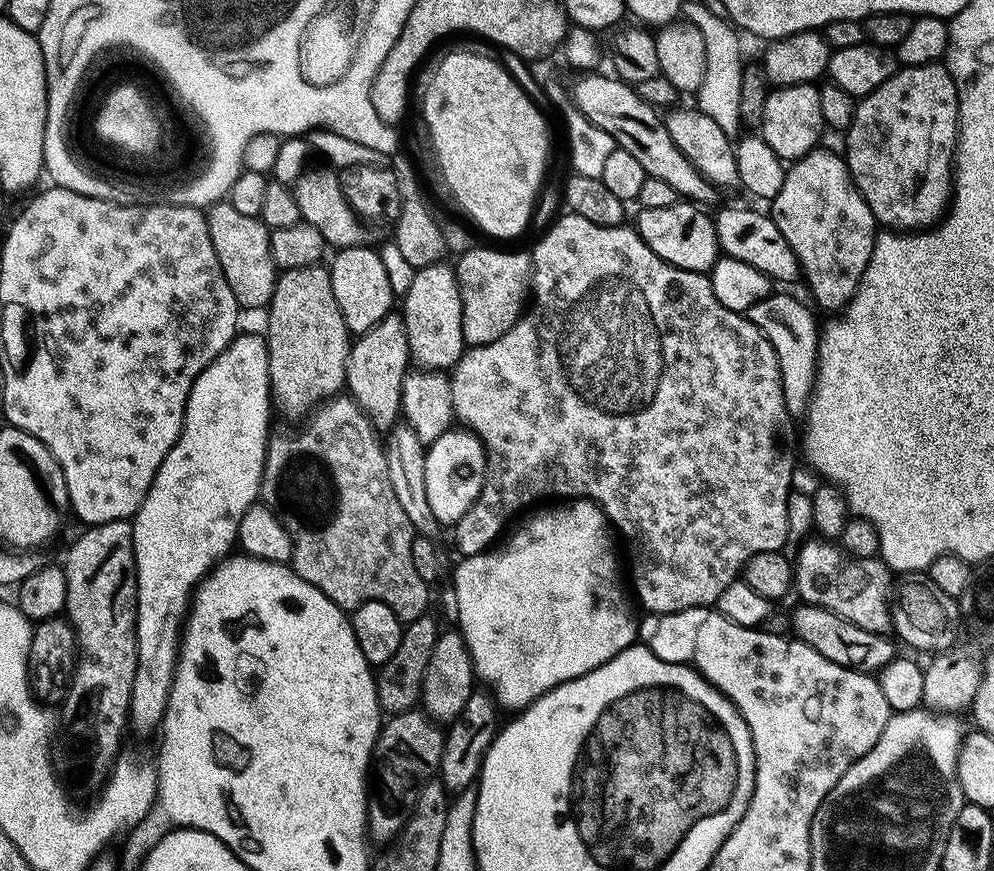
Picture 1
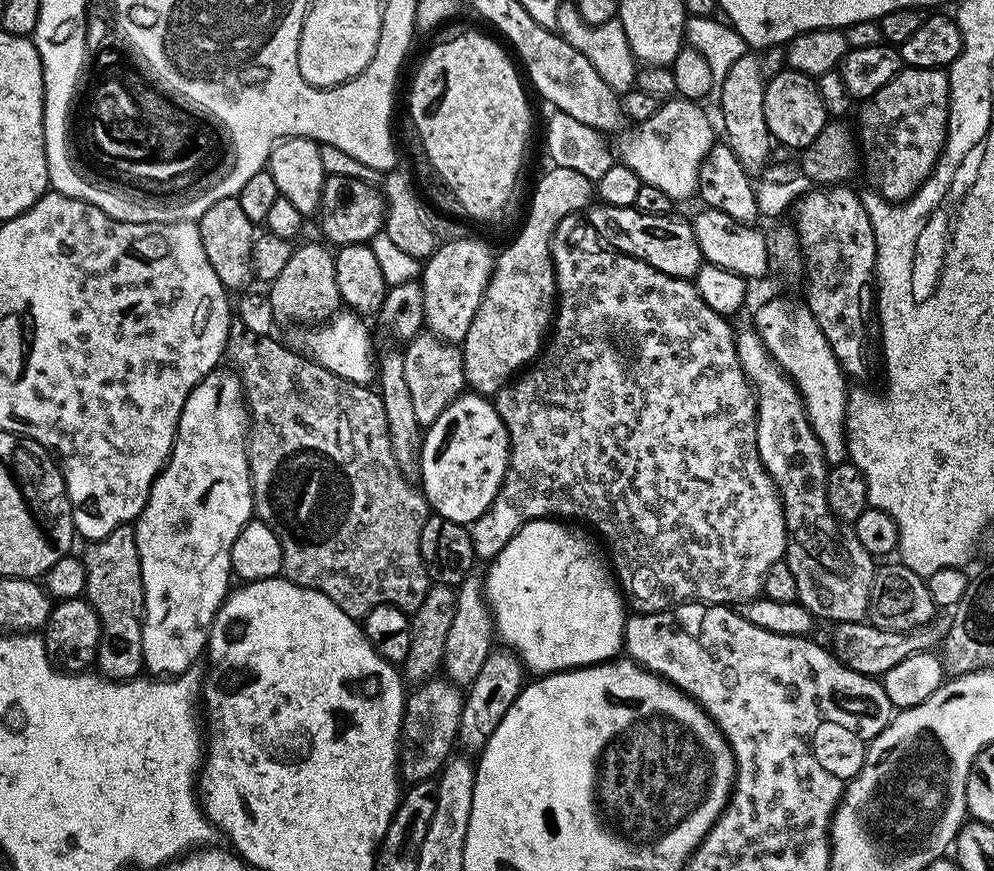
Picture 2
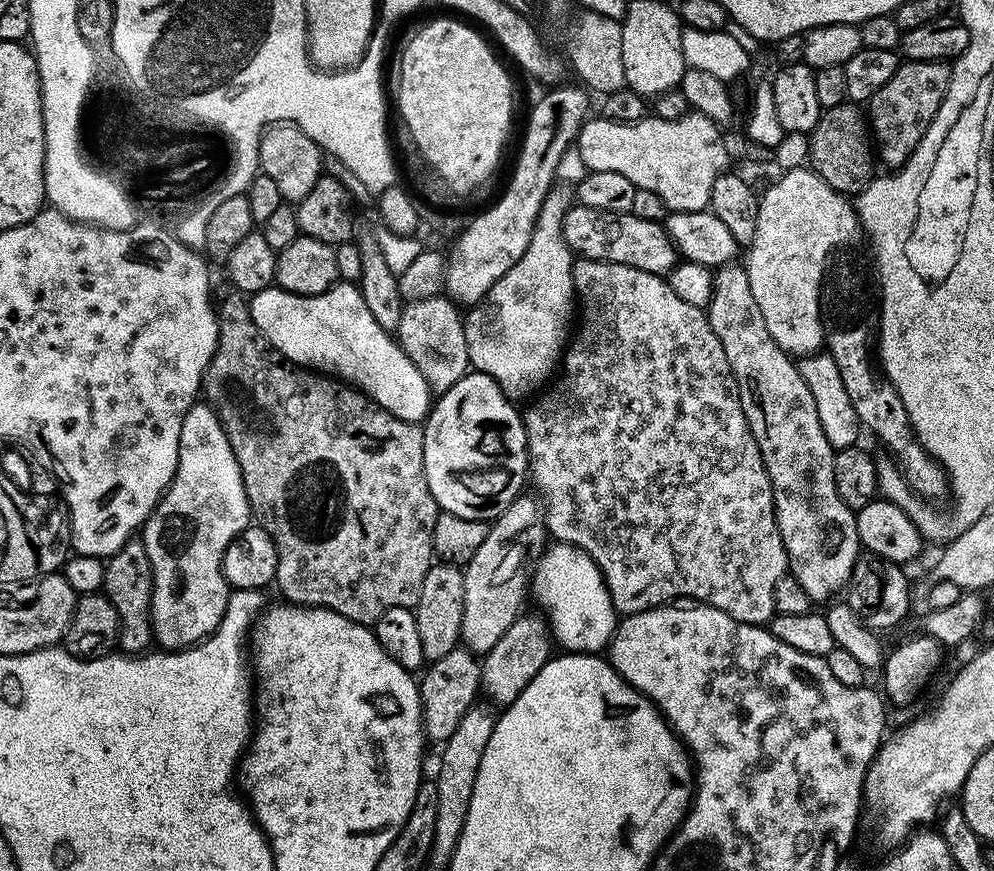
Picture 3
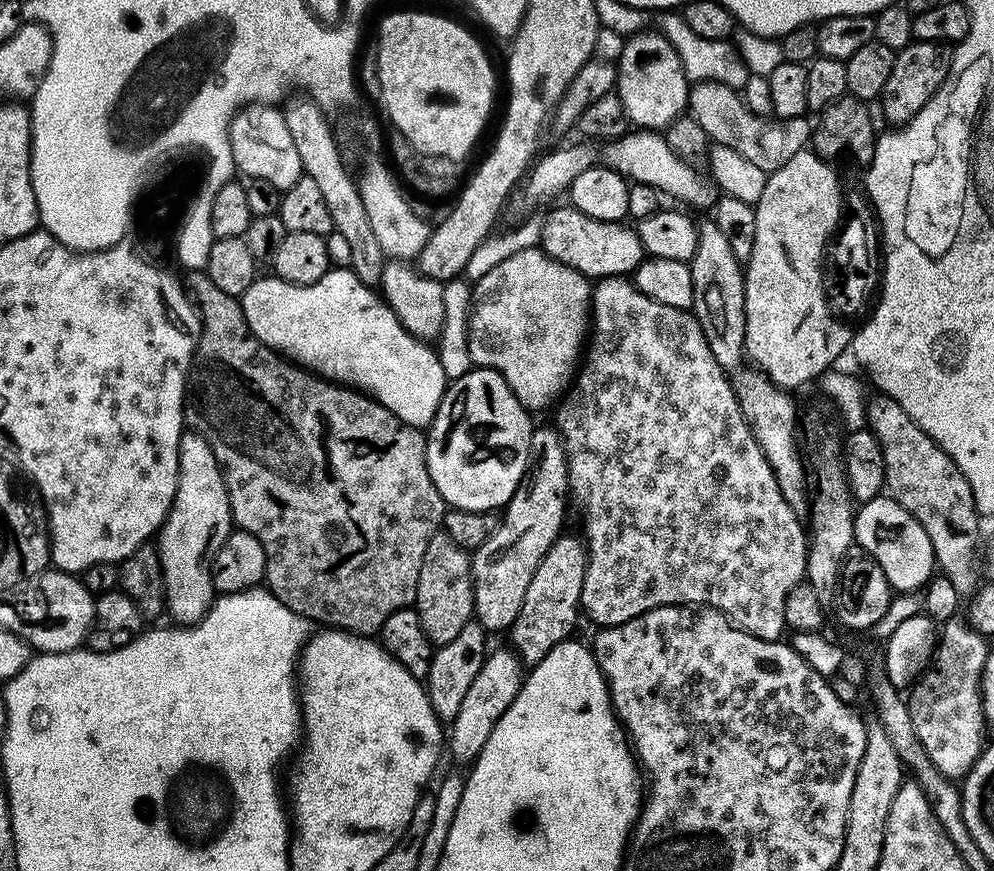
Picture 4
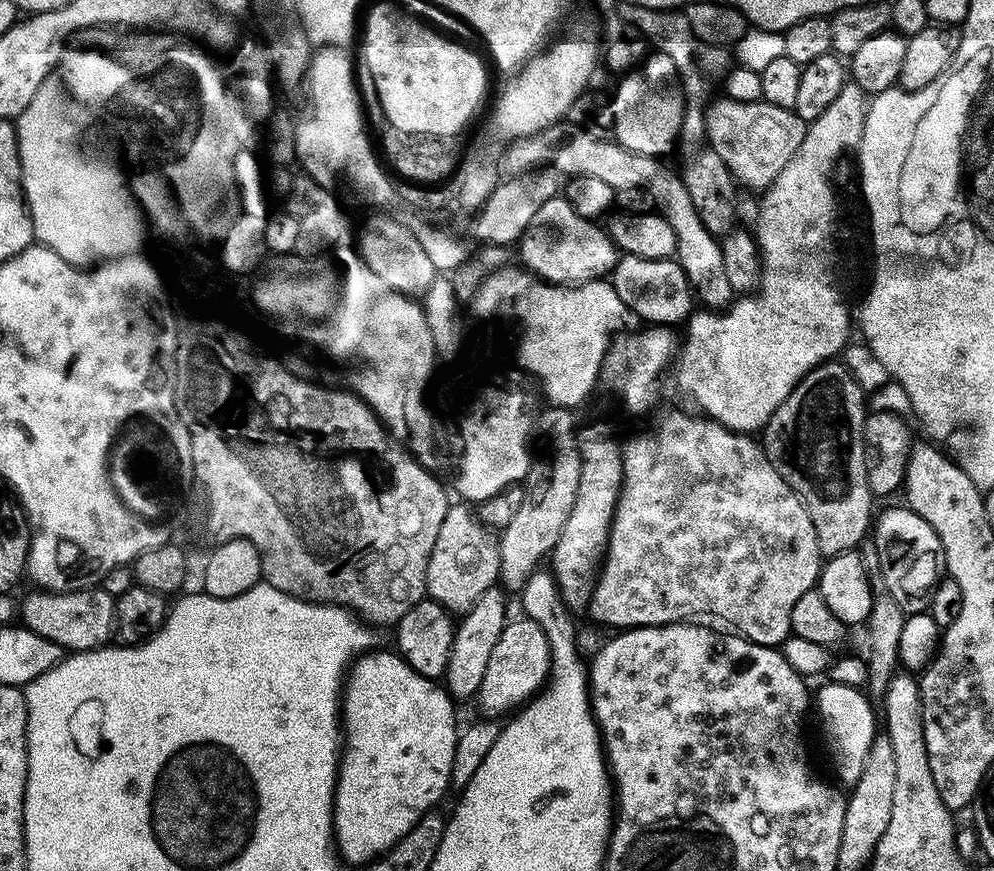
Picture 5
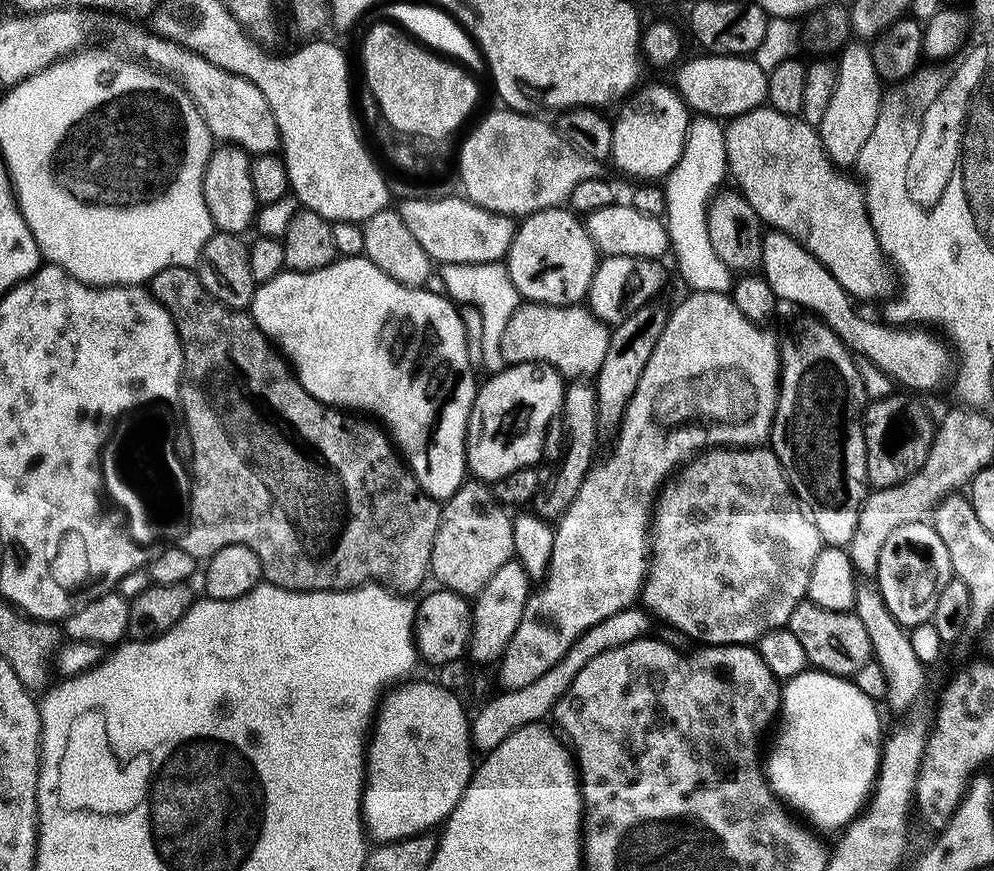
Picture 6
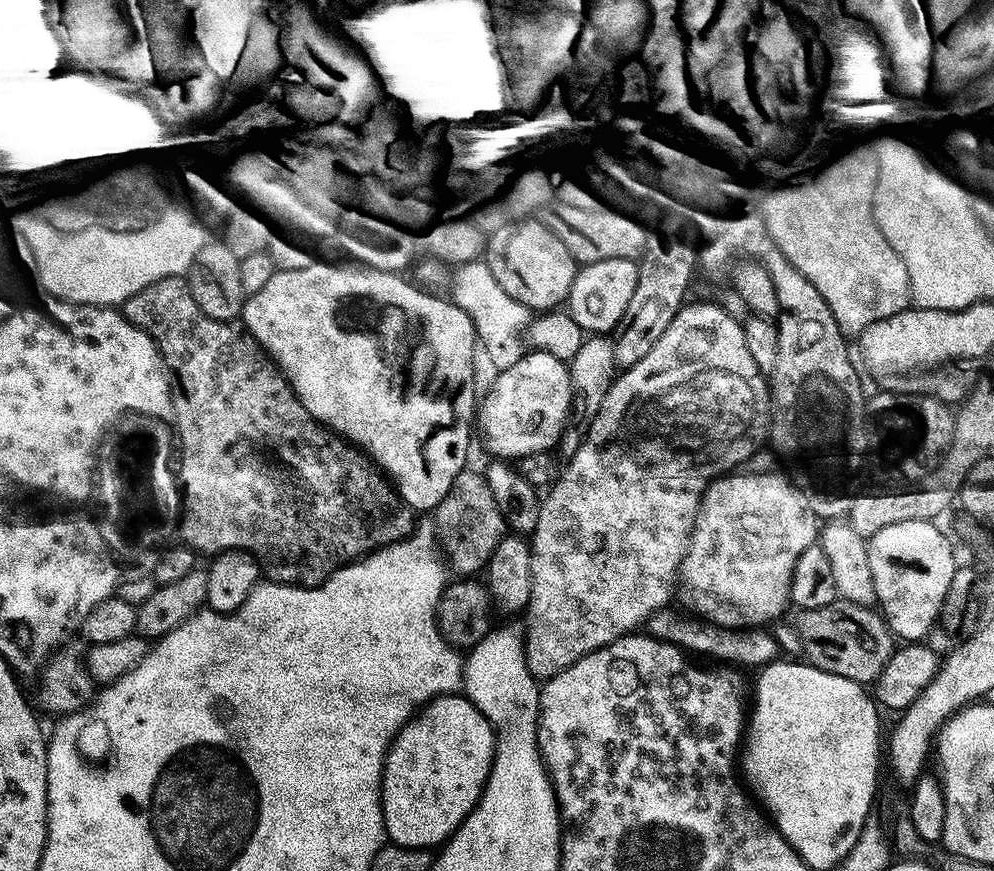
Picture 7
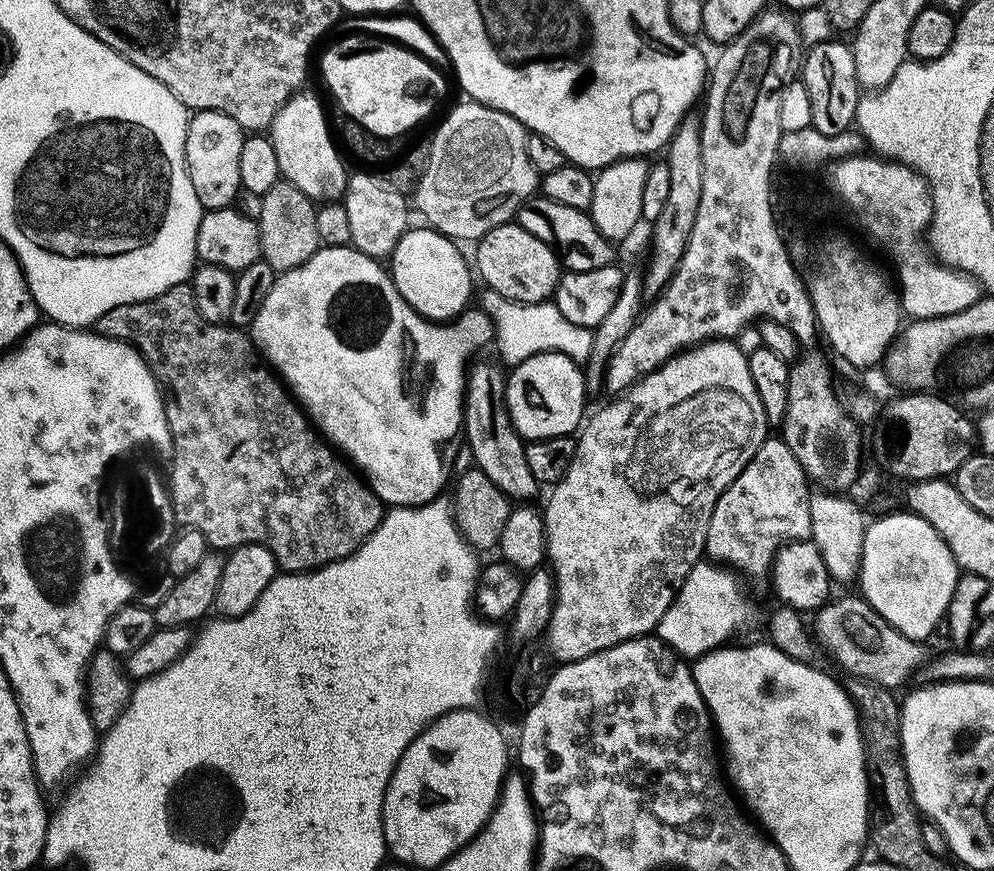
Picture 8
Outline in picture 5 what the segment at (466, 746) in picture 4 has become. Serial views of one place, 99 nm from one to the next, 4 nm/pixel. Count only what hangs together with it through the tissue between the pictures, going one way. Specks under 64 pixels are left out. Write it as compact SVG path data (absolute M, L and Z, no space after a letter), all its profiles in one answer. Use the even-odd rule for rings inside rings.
M527 618L509 619L502 634L498 634L498 642L494 642L490 662L486 665L486 674L483 675L480 688L474 697L475 703L480 703L480 708L484 711L481 713L488 718L500 718L503 712L511 713L532 700L541 691L550 674L551 658L548 639L540 626Z

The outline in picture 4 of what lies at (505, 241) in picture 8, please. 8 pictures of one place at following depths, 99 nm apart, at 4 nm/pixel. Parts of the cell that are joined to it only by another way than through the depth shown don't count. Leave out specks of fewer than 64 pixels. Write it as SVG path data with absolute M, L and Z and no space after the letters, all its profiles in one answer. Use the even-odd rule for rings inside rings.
M571 206L556 208L544 217L539 247L550 258L589 278L627 277L635 273L637 266L646 258L646 253L635 227L627 228L626 225L624 222L602 222L598 218L590 218L590 214L582 214Z

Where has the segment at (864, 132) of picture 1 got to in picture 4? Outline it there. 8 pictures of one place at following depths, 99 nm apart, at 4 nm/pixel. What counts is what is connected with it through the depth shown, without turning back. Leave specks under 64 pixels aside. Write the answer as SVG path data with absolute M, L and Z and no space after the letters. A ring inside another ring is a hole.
M921 40L907 44L894 58L894 70L890 70L890 78L886 81L884 92L878 97L878 105L889 120L889 125L903 126L916 117L934 98L934 94L942 86L942 82L950 74L954 52L947 44L931 44Z

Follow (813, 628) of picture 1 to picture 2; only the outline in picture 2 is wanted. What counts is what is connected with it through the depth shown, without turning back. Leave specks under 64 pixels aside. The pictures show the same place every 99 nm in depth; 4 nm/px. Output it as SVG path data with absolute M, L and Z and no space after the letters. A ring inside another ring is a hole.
M933 618L929 624L911 628L909 632L899 632L893 628L875 628L870 622L836 624L836 637L833 638L831 647L836 659L841 660L850 670L863 676L882 678L890 669L898 666L898 662L914 654L933 651L943 641L948 632L949 621L940 619Z

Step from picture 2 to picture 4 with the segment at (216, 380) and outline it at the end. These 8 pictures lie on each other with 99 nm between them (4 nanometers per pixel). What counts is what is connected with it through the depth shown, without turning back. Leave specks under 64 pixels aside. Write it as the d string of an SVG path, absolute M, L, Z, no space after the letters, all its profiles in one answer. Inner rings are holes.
M188 430L181 435L178 450L180 477L174 502L170 506L168 516L160 527L154 540L154 547L160 554L160 565L164 571L164 598L167 615L172 615L177 625L191 626L196 624L212 607L214 589L212 587L212 559L226 542L226 538L234 530L230 498L224 485L224 473L212 453L212 447L204 441L203 436L195 430Z

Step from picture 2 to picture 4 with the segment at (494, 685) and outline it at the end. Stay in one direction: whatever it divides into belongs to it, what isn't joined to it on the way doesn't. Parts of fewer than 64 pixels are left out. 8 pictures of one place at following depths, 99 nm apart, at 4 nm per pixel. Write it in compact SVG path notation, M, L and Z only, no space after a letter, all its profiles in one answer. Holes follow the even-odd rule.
M562 534L546 550L538 570L534 570L534 578L530 578L530 586L526 586L526 598L522 598L522 610L518 610L518 618L514 618L510 629L512 635L511 651L520 658L521 665L533 666L542 662L554 646L569 639L576 628L576 619L581 619L582 586L588 569L588 550L579 535Z

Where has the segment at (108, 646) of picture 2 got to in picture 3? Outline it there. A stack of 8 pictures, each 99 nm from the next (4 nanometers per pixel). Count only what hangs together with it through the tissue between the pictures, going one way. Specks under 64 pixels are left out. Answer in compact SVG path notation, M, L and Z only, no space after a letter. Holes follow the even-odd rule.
M143 539L128 540L116 553L107 557L104 566L103 595L114 606L120 619L118 648L124 654L143 654L153 647L152 634L152 567L146 558Z

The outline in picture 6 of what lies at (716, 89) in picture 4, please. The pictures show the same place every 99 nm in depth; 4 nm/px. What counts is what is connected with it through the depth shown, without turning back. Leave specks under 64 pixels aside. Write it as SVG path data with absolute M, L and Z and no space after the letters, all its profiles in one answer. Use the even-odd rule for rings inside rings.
M765 106L732 117L727 121L724 134L727 171L731 179L736 179L735 187L744 195L746 202L750 202L761 222L769 229L790 234L805 250L814 254L814 258L818 258L818 262L822 262L822 266L834 274L853 301L884 302L893 295L894 272L874 234L861 181L855 175L848 176L852 174L832 163L822 146L820 133L813 125L807 124L799 116L787 116Z

